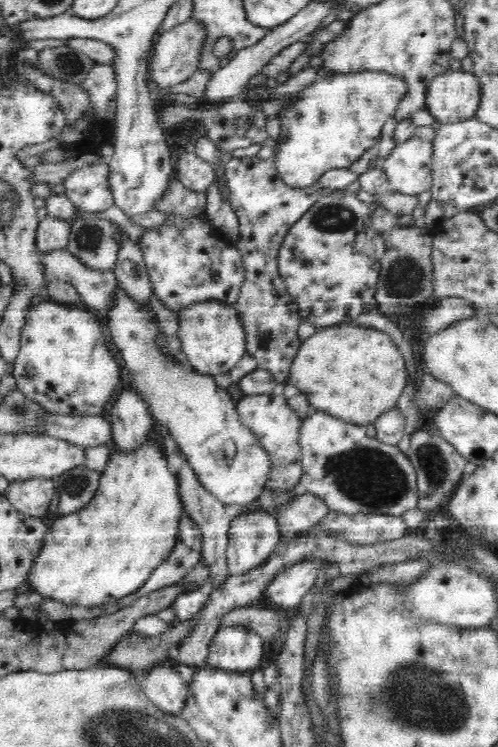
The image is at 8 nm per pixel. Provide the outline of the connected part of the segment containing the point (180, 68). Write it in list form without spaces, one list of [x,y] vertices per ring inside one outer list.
[[[192,19],[187,22],[165,31],[158,38],[152,51],[152,58],[149,63],[149,77],[156,82],[160,88],[176,86],[184,80],[188,80],[201,66],[203,46],[206,43],[206,28]]]

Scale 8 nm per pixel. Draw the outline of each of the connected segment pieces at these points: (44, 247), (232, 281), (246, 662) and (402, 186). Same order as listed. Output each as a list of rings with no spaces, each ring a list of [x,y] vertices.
[[[47,215],[39,222],[36,231],[36,246],[42,253],[66,249],[69,243],[71,224],[68,221]]]
[[[204,213],[186,218],[168,214],[162,225],[146,229],[138,246],[143,254],[153,295],[170,311],[206,300],[233,305],[237,302],[245,280],[241,253],[236,246],[218,248],[214,229]]]
[[[222,626],[214,634],[205,666],[226,672],[253,672],[262,664],[263,640],[242,626]]]
[[[414,136],[392,148],[386,159],[380,160],[378,167],[386,173],[389,190],[419,195],[432,186],[432,156],[433,143]]]

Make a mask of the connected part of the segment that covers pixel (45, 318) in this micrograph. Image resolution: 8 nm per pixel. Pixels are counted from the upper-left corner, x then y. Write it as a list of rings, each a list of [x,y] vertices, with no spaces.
[[[42,301],[26,313],[26,324],[22,327],[20,348],[13,376],[17,389],[25,394],[28,402],[37,402],[49,414],[74,416],[102,416],[106,402],[112,398],[114,388],[120,382],[120,366],[108,349],[108,337],[100,326],[99,315],[88,308],[72,306],[55,301]]]

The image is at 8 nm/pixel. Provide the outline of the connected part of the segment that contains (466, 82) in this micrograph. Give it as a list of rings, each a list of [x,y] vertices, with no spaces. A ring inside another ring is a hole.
[[[447,71],[435,77],[426,90],[425,108],[442,124],[475,118],[480,106],[480,81],[470,72]]]

